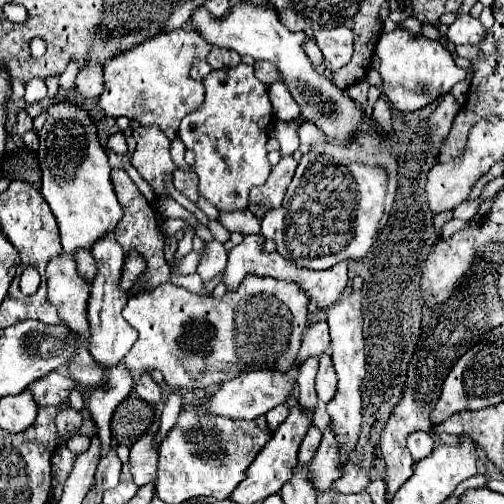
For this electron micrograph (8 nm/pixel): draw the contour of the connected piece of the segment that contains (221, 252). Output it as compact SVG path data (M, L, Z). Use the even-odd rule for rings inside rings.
M213 240L207 244L207 248L203 252L203 258L197 266L197 274L201 276L203 282L209 282L211 278L215 278L217 274L221 274L225 270L225 264L227 264L227 252L221 242Z

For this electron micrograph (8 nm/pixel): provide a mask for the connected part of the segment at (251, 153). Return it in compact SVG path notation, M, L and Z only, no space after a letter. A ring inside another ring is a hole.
M237 64L235 68L225 68L225 70L211 70L203 78L205 86L205 100L203 104L187 114L179 126L179 138L183 144L195 152L195 164L193 170L199 176L199 196L207 198L219 212L233 212L233 210L245 210L247 200L249 200L249 190L257 184L263 184L265 178L269 176L269 162L267 162L267 132L269 124L273 122L273 108L269 102L267 86L261 84L255 74L251 64Z

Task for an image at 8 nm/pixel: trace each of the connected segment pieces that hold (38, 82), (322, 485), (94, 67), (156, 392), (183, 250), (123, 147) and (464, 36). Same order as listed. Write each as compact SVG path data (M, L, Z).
M33 78L25 86L24 101L27 105L41 101L47 96L45 81L40 78Z
M327 426L323 430L321 446L309 464L311 470L311 482L317 492L325 492L331 488L331 484L337 480L339 468L337 468L337 438L333 434L333 428Z
M91 62L81 68L75 82L75 94L81 98L99 98L101 92L103 92L103 66Z
M141 372L135 384L135 392L139 394L139 398L143 398L149 404L161 404L161 390L159 384L153 380L151 372Z
M187 228L187 234L185 234L185 238L179 242L179 248L177 248L177 252L175 252L175 258L177 258L177 260L181 260L183 256L187 256L187 254L193 250L193 248L191 248L193 236L195 236L195 232L193 232L191 228Z
M117 132L117 134L113 134L113 136L107 140L107 148L109 148L111 152L125 154L125 152L127 152L127 142L125 142L125 136L123 136L123 132Z
M469 14L457 16L457 20L449 26L447 38L457 46L457 44L481 44L485 40L485 28L481 22Z

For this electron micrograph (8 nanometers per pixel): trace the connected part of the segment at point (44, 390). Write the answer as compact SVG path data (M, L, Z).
M53 372L33 384L29 384L29 392L33 396L33 400L37 402L37 406L59 406L69 392L75 388L75 380L69 376L63 376L59 372Z

